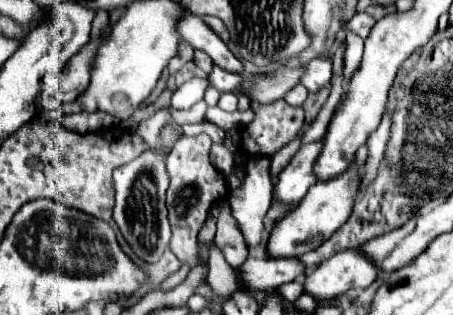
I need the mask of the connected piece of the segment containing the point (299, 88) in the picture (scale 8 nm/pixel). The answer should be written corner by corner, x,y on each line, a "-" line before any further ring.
297,84
293,90
289,90
289,94
285,94
285,100
291,104
291,106
301,106
307,98
307,88
303,84

